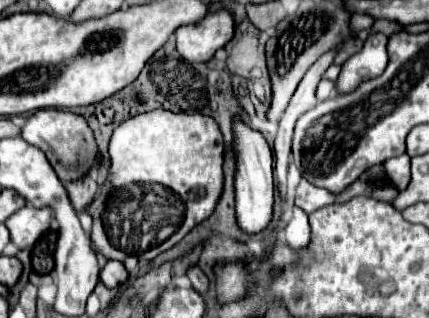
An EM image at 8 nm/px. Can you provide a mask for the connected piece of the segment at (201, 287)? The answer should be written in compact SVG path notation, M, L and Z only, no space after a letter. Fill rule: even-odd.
M194 264L194 266L190 266L188 268L188 272L186 272L186 276L190 278L190 282L192 282L192 288L194 290L198 290L200 294L204 294L206 290L208 290L208 278L206 278L206 274Z

